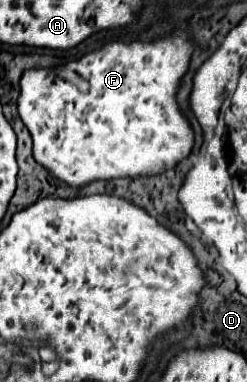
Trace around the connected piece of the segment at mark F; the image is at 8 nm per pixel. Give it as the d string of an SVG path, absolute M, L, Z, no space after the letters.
M181 30L149 44L109 42L101 50L95 50L77 62L57 66L55 70L39 68L23 72L17 104L19 116L33 136L33 156L39 164L47 166L53 176L71 186L85 186L93 180L121 176L149 176L173 168L179 160L189 156L193 148L193 130L175 102L175 92L181 76L189 68L191 52L191 38Z

